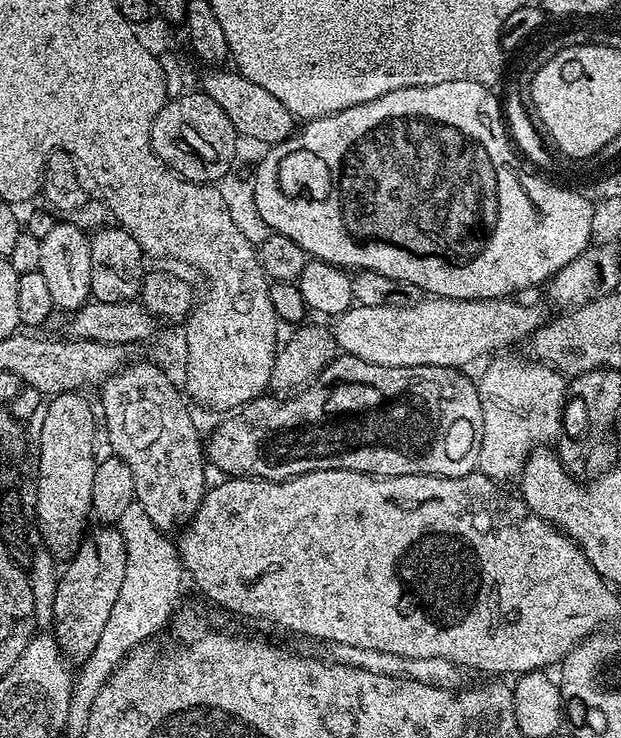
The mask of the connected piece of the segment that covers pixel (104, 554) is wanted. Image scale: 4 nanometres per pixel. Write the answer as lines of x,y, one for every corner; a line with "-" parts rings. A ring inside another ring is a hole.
100,526
81,541
68,567
60,575
58,591
54,596
52,633
59,642
60,651
77,662
89,657
110,618
126,573
127,549
123,536
114,526

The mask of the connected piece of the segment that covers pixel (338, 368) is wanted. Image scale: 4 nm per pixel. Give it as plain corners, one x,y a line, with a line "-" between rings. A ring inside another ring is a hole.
337,355
329,362
319,376
307,387
299,389
287,398
277,398
265,394
252,400
243,408
225,415
224,420
206,440
206,460
218,471
224,472
228,478
255,478
258,480
291,480
294,476
304,476
308,472
318,470
354,470
365,472
371,476
445,476
458,478
477,471
482,450
482,402
478,398
478,390
473,377
463,376
465,373
458,368
446,366
374,366
374,362
362,362
362,358

